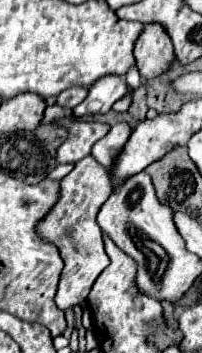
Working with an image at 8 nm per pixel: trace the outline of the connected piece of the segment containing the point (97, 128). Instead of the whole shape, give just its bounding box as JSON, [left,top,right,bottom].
[55,120,109,164]

